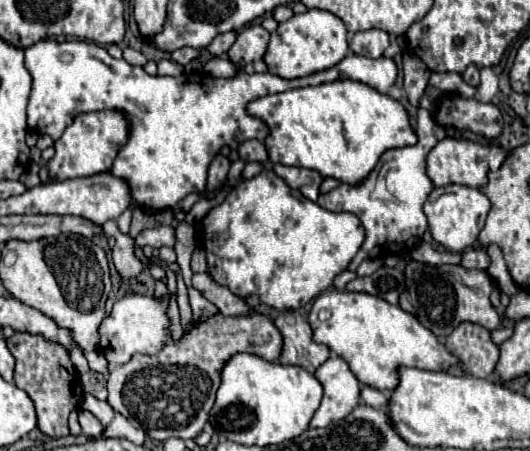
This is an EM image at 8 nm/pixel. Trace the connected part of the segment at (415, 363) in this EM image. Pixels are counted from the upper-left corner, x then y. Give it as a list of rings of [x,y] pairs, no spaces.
[[[337,288],[321,292],[313,300],[309,326],[313,328],[313,338],[343,358],[359,382],[377,390],[393,390],[397,386],[399,378],[395,370],[399,366],[445,372],[457,364],[457,358],[413,314],[367,292]]]

